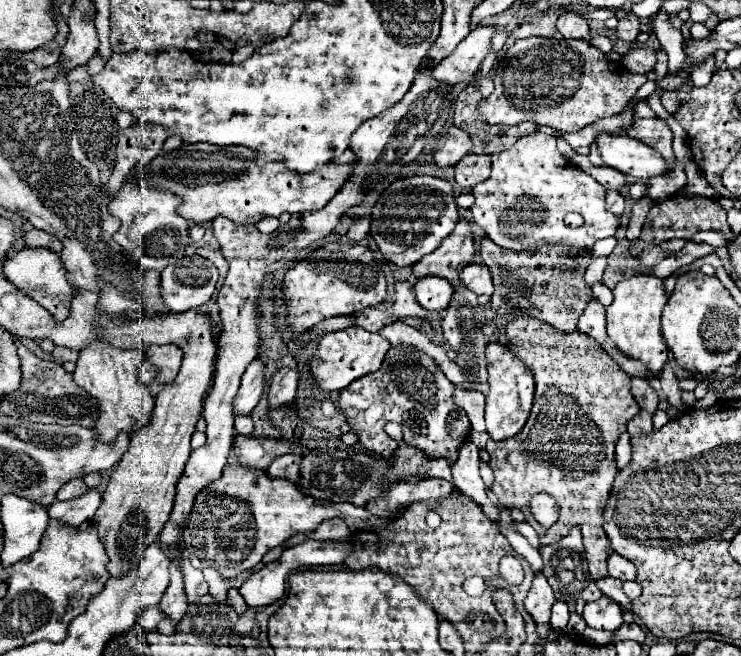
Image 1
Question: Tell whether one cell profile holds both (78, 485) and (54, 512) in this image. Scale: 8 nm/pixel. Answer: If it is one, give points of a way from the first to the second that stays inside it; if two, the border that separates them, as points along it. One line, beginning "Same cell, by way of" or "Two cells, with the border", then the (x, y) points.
Two cells, with the border (57, 501), (68, 501), (72, 498), (78, 498), (78, 496), (86, 494), (86, 492), (88, 492), (89, 489)

